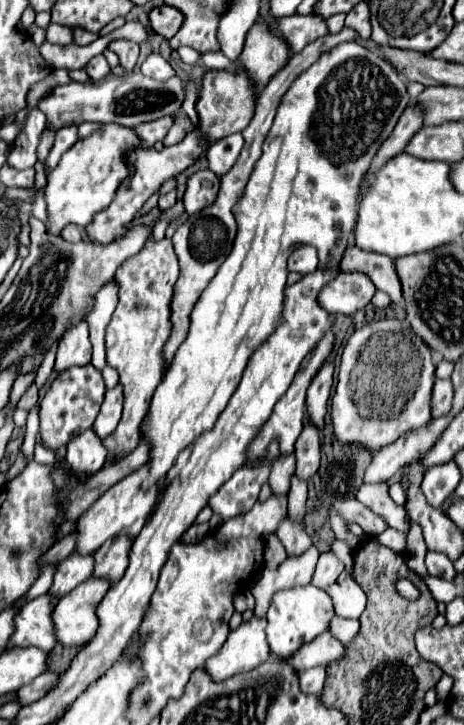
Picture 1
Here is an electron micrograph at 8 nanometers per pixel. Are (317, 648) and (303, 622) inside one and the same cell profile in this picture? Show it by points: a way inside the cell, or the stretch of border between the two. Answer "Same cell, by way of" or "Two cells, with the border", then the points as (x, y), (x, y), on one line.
Two cells, with the border (288, 659), (303, 644), (307, 644), (307, 642), (311, 642), (319, 634), (329, 631)

